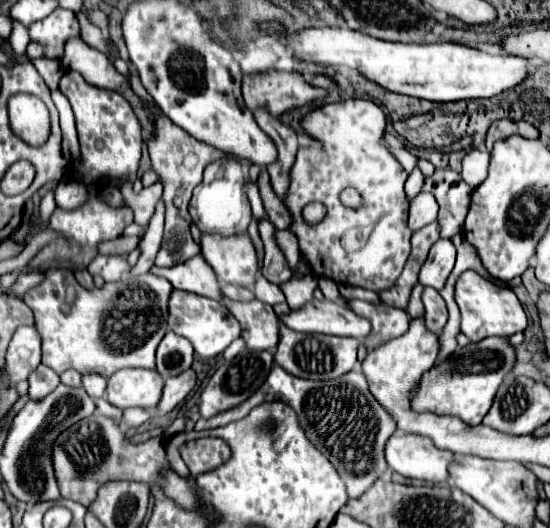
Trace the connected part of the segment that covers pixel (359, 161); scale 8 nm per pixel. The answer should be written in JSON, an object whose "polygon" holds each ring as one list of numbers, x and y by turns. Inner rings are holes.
{"polygon":[[365,99,331,103,319,111,309,113,303,119,303,127,321,145,319,147,299,147,295,165,291,169,289,193,283,203,289,207,289,211,293,215,291,231,299,239,299,249,301,249,303,257,307,259,307,263,311,265,311,269,313,269,311,273,317,277,327,277,337,283,363,287,363,289,371,289,371,291,389,289,397,281,397,277,409,257,411,231,405,225,409,201,405,197,403,185,405,185,407,173,403,171,399,161,379,143,381,137,377,137,381,133,381,129,385,131,383,109,377,107,373,101,365,101],[345,187,355,187,361,193,363,203,357,209,345,207,339,201,339,189,345,189],[313,201,319,201,327,207,327,213,319,225,309,225,303,219,303,207]]}

